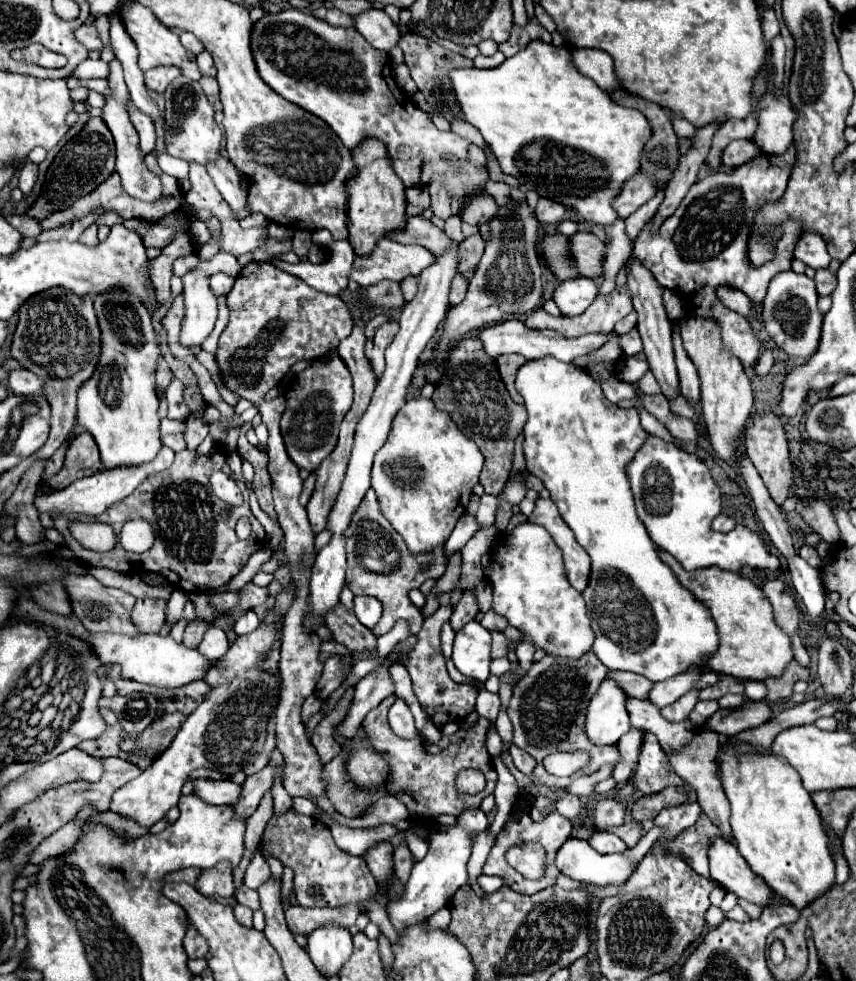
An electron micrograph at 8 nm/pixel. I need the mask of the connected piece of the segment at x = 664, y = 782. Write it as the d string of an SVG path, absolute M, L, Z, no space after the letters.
M642 732L642 746L632 784L642 794L654 794L672 784L682 784L682 778L672 770L668 754L660 748L658 738L652 732Z

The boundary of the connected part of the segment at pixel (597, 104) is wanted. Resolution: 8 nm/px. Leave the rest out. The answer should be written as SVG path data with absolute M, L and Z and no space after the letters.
M532 40L524 50L506 58L492 70L454 70L452 84L460 108L466 114L466 122L482 132L504 174L516 176L520 184L536 190L544 198L574 208L588 222L602 226L614 224L618 212L612 208L612 200L620 194L624 182L638 174L642 150L652 136L652 128L644 114L634 108L618 106L610 94L602 92L592 80L576 74L568 48Z

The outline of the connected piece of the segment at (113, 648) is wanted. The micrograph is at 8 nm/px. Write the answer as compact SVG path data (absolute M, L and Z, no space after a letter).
M90 634L86 640L96 650L102 664L112 662L122 666L122 676L132 678L138 682L146 682L152 686L164 688L178 688L192 680L202 680L206 670L212 666L204 656L196 650L184 648L182 644L174 642L172 636L158 636L158 634L142 634L142 636L118 636L118 634Z

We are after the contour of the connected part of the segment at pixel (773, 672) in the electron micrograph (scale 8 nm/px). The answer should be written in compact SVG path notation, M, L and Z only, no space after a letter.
M660 548L656 550L662 562L666 562L678 576L682 586L696 594L696 598L712 612L712 620L716 622L720 638L718 650L706 658L706 666L712 672L746 680L764 680L768 676L780 676L784 672L784 666L794 658L792 644L788 642L788 636L780 630L780 626L776 626L768 598L764 598L762 590L750 578L724 572L718 566L688 572L680 566L680 562L676 562L676 558L672 558L672 554L666 554Z

